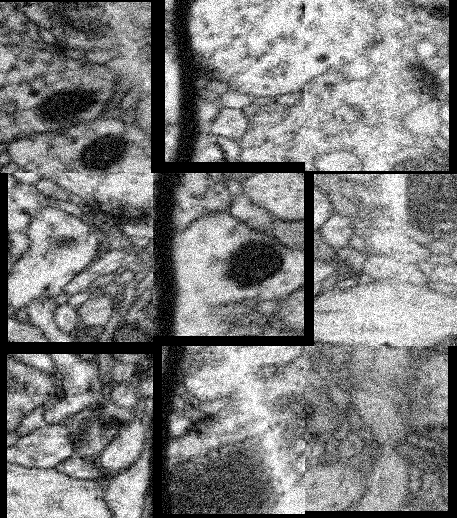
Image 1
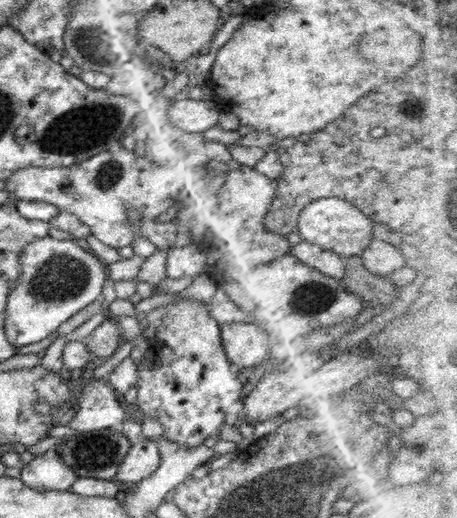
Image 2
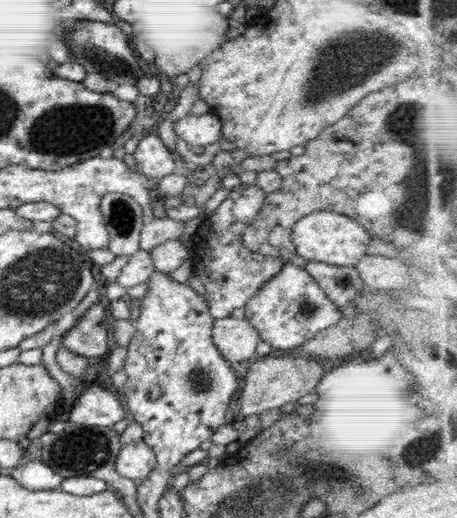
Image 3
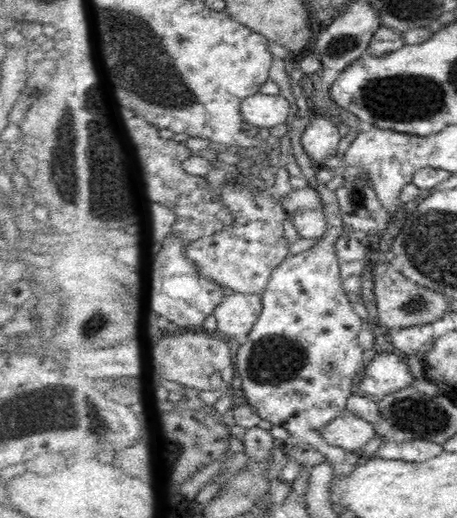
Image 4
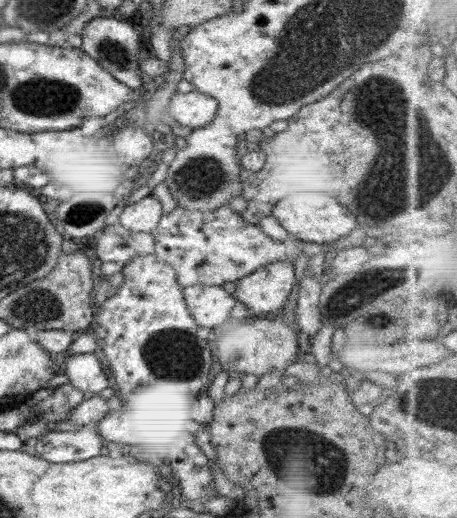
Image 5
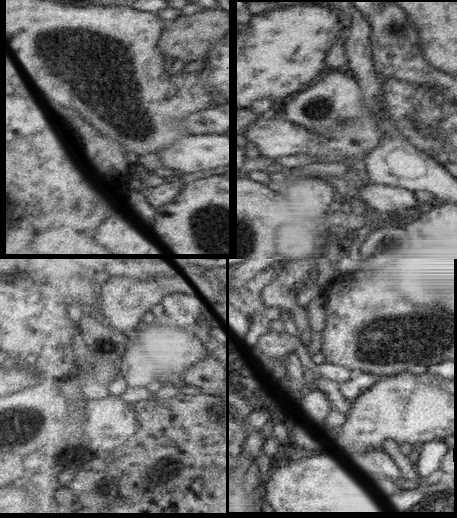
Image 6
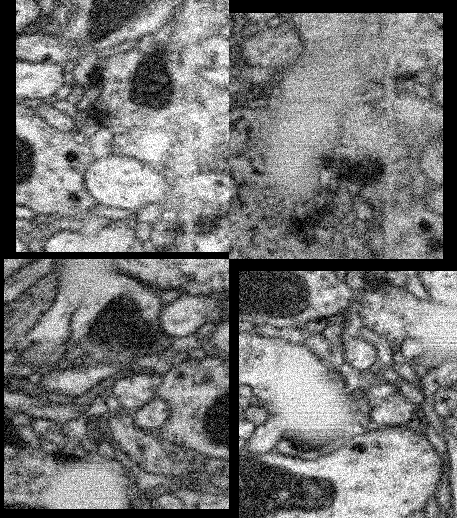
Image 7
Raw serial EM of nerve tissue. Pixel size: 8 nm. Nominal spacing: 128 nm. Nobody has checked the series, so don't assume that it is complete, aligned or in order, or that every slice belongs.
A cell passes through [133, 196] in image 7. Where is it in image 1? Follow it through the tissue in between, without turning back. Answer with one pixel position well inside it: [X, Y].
[285, 193]

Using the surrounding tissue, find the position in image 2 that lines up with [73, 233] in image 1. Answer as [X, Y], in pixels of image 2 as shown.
[77, 265]

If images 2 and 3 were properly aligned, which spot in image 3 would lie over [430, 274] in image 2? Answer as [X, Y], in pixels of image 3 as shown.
[427, 284]

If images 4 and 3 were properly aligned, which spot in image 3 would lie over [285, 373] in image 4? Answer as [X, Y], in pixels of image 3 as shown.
[191, 398]

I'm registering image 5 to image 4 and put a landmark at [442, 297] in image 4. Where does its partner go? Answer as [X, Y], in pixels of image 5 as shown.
[17, 297]

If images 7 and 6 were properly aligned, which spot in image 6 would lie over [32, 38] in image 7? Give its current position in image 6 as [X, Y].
[179, 113]

